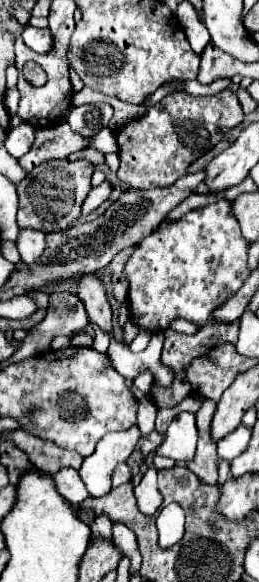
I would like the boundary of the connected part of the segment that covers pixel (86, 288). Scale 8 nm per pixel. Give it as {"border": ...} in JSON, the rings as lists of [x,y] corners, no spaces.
{"border":[[[82,275],[80,281],[68,279],[62,285],[44,287],[40,291],[46,295],[52,295],[52,293],[76,295],[84,303],[90,321],[94,325],[98,325],[102,331],[112,333],[112,323],[110,323],[112,321],[112,309],[110,309],[110,303],[106,299],[106,287],[98,275]]]}

